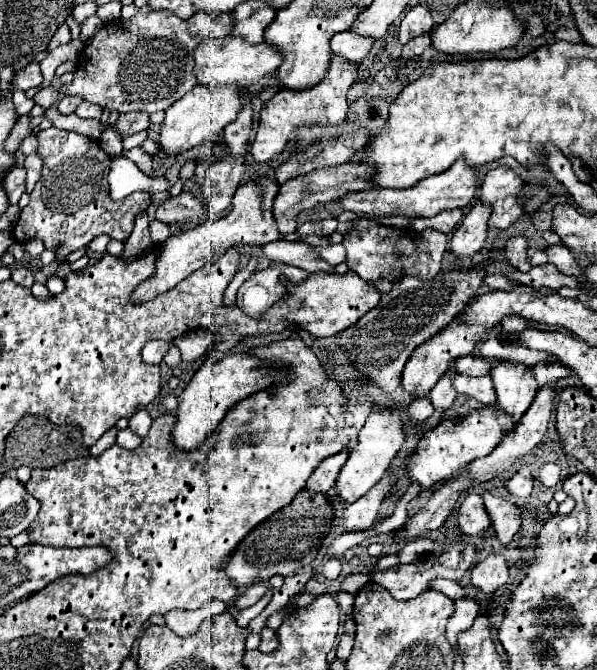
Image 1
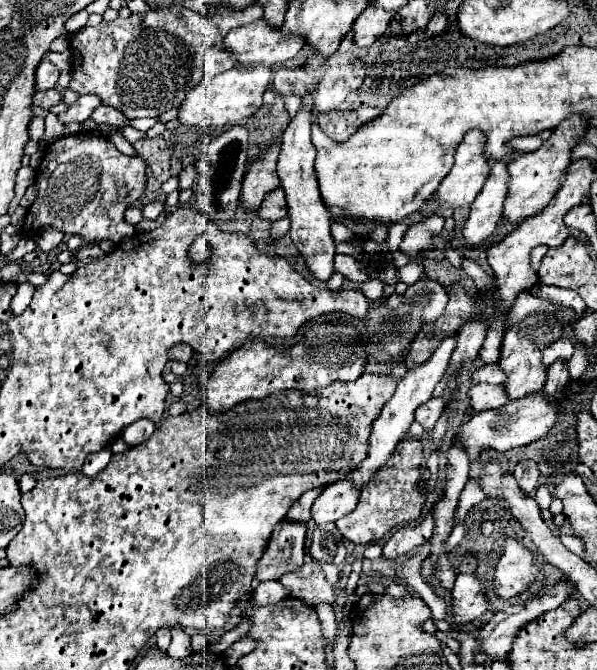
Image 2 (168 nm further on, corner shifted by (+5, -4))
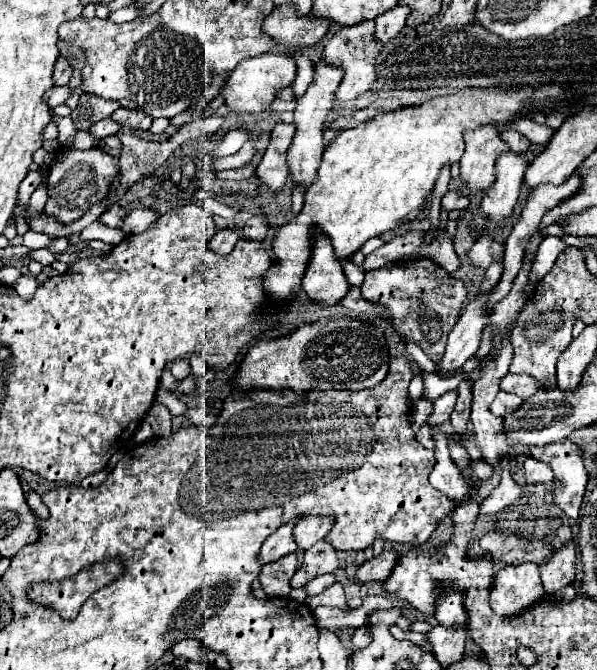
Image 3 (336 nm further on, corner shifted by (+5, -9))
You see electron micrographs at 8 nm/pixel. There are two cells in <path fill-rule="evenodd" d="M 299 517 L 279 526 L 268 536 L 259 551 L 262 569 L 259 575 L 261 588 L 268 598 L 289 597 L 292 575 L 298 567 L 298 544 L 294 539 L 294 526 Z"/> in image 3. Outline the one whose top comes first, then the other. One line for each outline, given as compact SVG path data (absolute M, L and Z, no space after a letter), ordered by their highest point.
M299 517L290 519L289 522L279 526L271 536L268 536L259 551L259 563L261 565L277 562L279 558L286 557L287 554L296 553L298 544L294 539L294 526Z
M296 553L287 554L279 558L277 562L262 565L259 575L261 588L268 598L289 597L291 591L292 575L298 567L298 556Z

